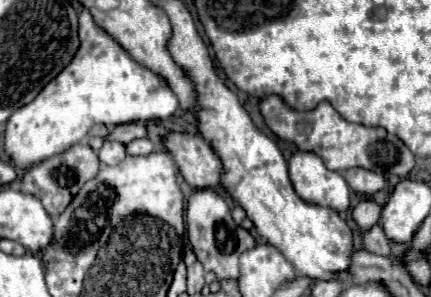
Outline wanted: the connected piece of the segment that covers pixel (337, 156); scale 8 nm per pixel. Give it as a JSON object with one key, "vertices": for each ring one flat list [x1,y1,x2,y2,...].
{"vertices":[[268,95,260,99,260,113,266,125,274,131,274,135,294,143,300,151,314,151,332,171,362,167,386,177,388,175,406,177,414,167,414,155,404,145,402,139,388,137,388,131,384,131,382,127,364,127,364,125,348,123,328,101,322,101,312,111,296,111,290,109,282,97]]}

